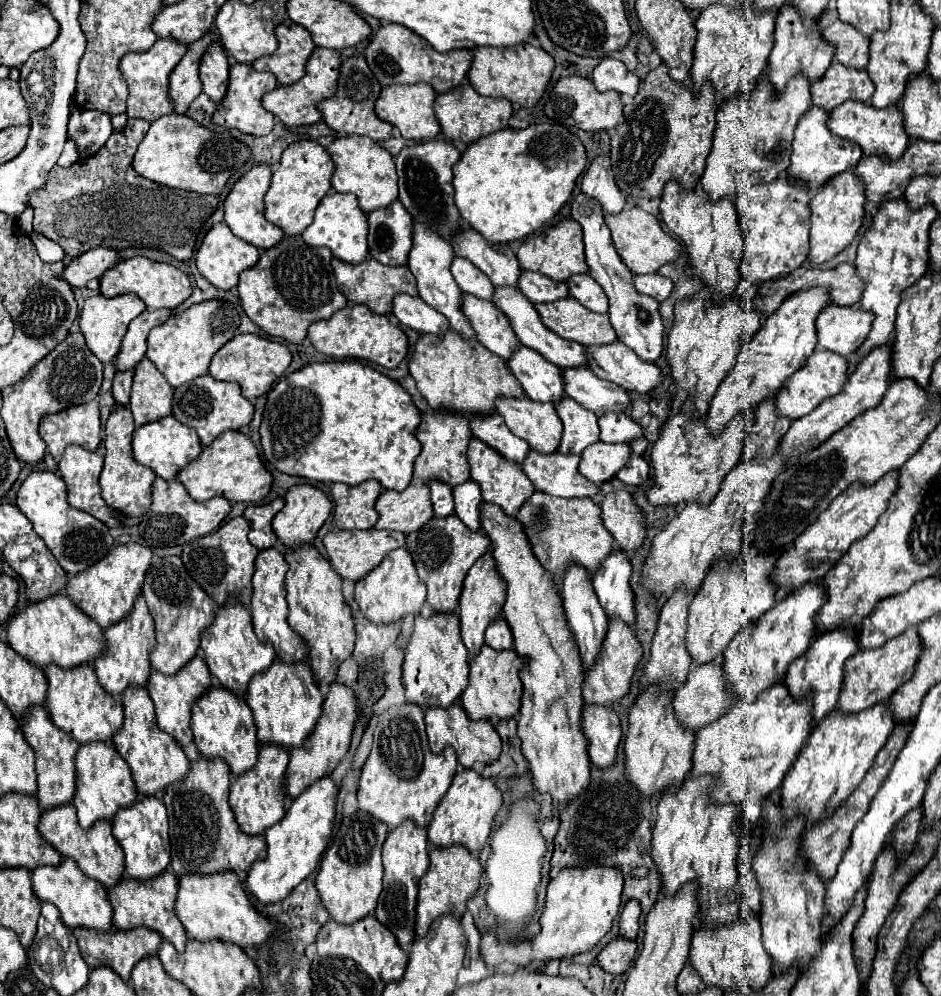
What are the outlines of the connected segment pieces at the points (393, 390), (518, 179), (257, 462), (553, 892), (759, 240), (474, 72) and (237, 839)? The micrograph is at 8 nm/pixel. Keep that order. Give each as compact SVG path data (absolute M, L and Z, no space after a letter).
M325 361L305 365L281 379L269 391L259 433L265 461L287 475L323 483L339 481L347 485L359 485L367 479L375 479L385 489L403 491L413 479L413 463L421 453L419 439L415 437L419 423L419 407L397 381L357 361Z
M559 123L503 129L469 145L453 167L455 205L461 217L487 241L523 241L553 225L587 165L585 145Z
M225 431L211 445L203 447L203 453L191 461L177 477L195 501L207 501L223 495L229 501L259 503L267 497L273 485L273 475L265 469L257 445L241 431Z
M587 865L587 867L567 867L549 881L545 907L541 913L541 933L515 945L501 945L487 933L481 937L481 953L487 965L497 965L501 961L511 961L515 965L527 965L531 961L563 959L583 951L589 951L599 943L599 939L611 929L613 919L621 911L621 891L623 873L607 865Z
M783 173L775 181L761 181L751 189L745 189L737 197L735 203L745 237L743 263L739 271L741 275L749 275L751 283L789 275L799 269L801 263L805 263L805 259L809 257L811 197L815 197L815 193L807 193L807 189L795 189L795 185L787 185L787 177L783 177Z
M523 43L517 47L489 47L489 49L473 49L473 65L469 69L469 83L483 95L493 99L507 99L519 107L535 107L555 69L553 57L543 51L535 43Z
M199 757L191 761L191 771L183 781L165 789L165 807L169 813L171 869L177 875L213 875L221 871L249 871L251 865L267 855L267 843L261 835L247 835L239 829L227 801L231 783L229 765L221 759Z

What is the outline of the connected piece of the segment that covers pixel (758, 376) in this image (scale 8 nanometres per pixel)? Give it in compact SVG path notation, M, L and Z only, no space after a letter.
M805 289L803 293L795 293L795 297L787 297L787 301L783 301L783 305L767 317L751 341L741 347L735 365L719 385L709 405L707 427L713 435L717 435L719 429L723 429L739 411L755 409L767 395L777 393L791 373L805 363L817 347L815 317L827 303L827 289Z

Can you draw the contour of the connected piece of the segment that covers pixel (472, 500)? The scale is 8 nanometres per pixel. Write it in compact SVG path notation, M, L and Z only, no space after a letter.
M467 481L453 489L455 497L455 515L471 529L481 529L481 489L475 481Z

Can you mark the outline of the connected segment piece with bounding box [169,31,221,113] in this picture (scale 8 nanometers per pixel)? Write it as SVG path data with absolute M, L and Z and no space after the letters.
M207 33L207 37L201 37L199 41L191 43L185 57L179 61L179 65L171 73L171 99L177 105L179 113L185 113L189 103L201 93L201 77L199 77L199 61L203 59L203 53L211 43L221 43L219 33Z

